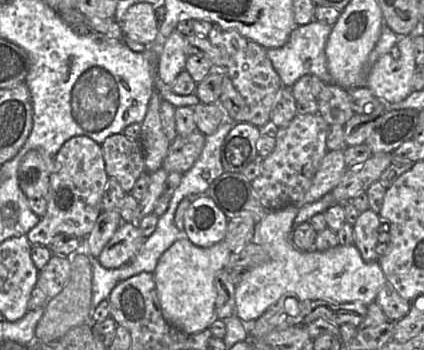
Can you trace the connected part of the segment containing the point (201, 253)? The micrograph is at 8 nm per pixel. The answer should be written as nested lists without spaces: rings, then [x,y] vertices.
[[[186,237],[174,242],[159,258],[153,273],[157,296],[164,319],[186,334],[199,333],[210,327],[215,315],[215,276],[225,269],[231,251],[224,240],[201,248]]]

